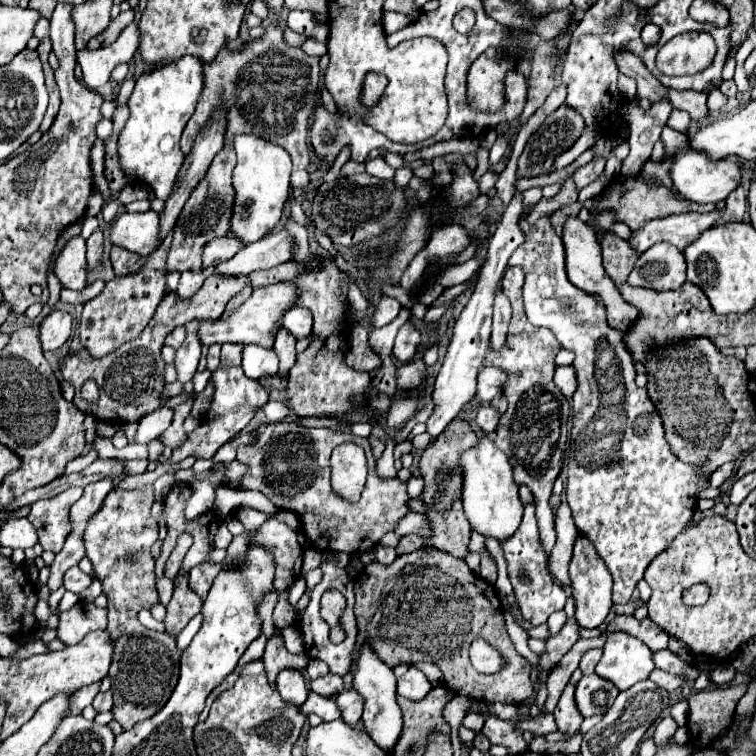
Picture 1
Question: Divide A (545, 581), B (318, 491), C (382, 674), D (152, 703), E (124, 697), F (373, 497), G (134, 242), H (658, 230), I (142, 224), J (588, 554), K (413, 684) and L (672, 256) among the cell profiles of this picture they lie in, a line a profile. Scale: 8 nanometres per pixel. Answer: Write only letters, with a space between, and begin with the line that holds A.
A
B F
C
D E
G I
H
J
K
L

